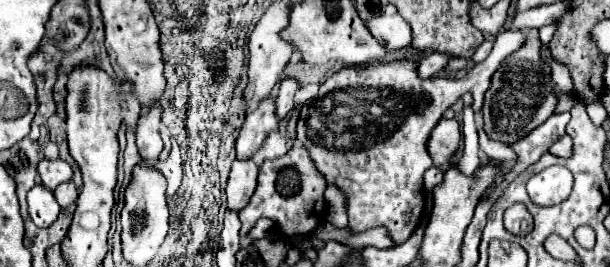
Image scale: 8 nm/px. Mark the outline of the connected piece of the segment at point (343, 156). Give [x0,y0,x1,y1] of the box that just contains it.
[298,31,524,245]

